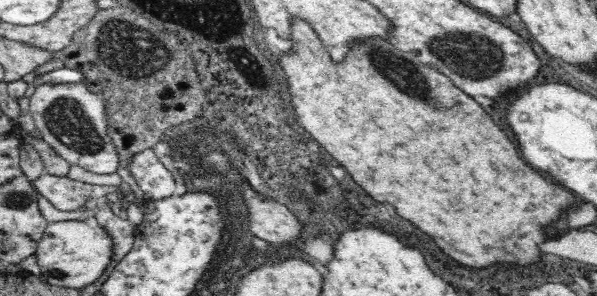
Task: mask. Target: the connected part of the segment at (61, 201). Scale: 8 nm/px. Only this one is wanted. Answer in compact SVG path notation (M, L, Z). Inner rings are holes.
M43 173L37 180L31 182L35 190L39 192L46 200L49 200L58 210L77 210L82 206L95 205L99 200L105 200L106 194L111 192L120 193L120 187L118 185L94 185L84 183L78 180L70 179L67 176L55 176Z

